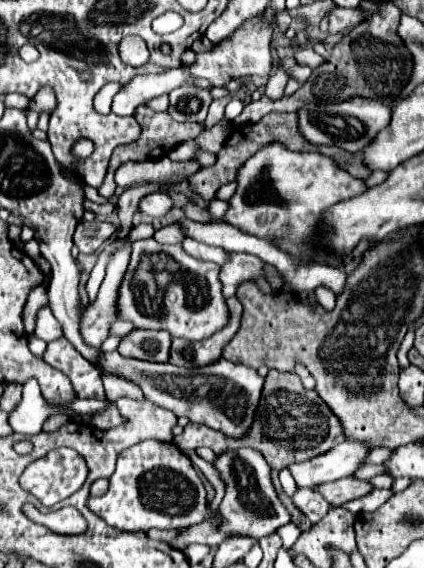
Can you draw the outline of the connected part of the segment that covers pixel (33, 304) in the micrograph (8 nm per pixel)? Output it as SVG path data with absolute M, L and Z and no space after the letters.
M38 287L38 289L32 289L30 295L28 295L28 301L24 305L24 313L22 313L22 319L24 319L24 329L26 333L30 335L34 331L34 323L36 323L36 313L42 305L48 303L48 297L46 297L46 287Z

